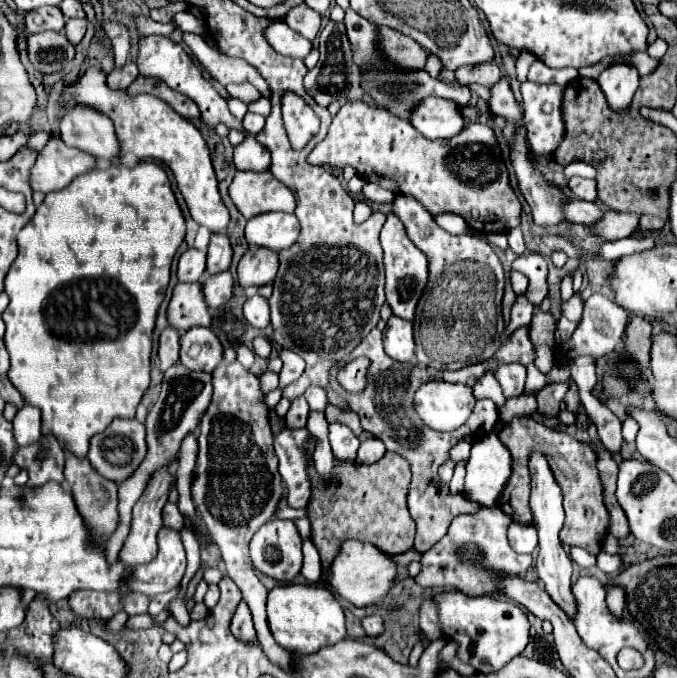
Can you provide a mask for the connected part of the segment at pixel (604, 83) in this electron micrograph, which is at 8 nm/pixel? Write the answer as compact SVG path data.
M609 65L597 81L603 87L603 93L607 95L607 101L613 103L615 111L629 111L633 93L639 87L639 73L633 65Z

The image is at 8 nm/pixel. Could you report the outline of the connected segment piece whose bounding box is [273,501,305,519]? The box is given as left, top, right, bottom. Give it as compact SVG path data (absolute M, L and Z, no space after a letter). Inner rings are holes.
M285 501L279 503L277 509L279 509L279 511L273 515L275 519L297 519L297 517L305 517L305 511L295 511L295 509L289 507Z

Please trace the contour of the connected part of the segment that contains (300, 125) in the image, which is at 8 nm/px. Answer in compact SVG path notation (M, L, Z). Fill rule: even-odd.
M285 93L283 97L283 121L289 141L295 149L303 149L307 141L319 131L319 117L295 93Z

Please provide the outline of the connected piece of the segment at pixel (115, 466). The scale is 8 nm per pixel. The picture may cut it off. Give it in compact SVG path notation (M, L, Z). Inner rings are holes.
M113 419L113 423L105 431L91 437L87 459L105 479L121 483L121 479L127 479L127 475L131 475L131 471L139 467L145 453L147 453L147 445L145 445L143 423L139 423L137 419Z

